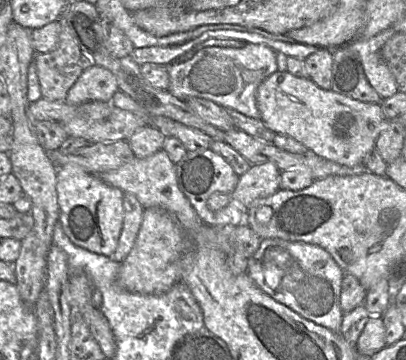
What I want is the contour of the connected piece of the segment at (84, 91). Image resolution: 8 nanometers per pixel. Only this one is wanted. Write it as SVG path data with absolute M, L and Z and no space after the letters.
M93 65L83 70L80 77L70 88L65 98L69 105L80 105L89 101L111 101L119 91L115 75L108 69Z

